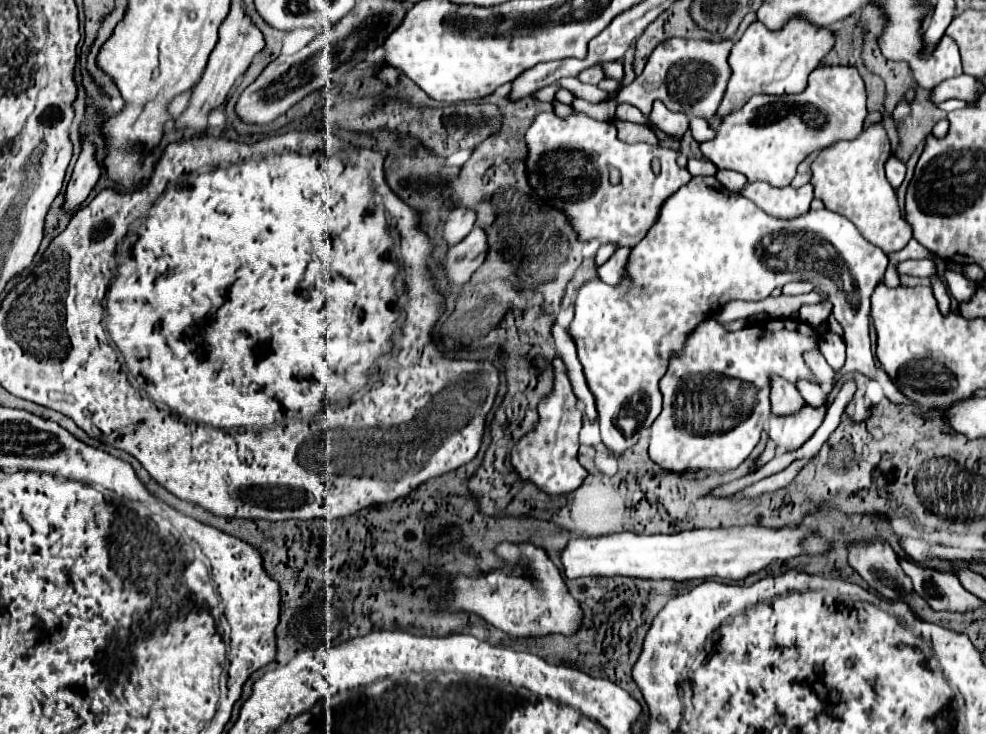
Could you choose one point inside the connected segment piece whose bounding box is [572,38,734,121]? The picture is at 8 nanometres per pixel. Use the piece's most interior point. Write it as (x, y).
(690, 76)

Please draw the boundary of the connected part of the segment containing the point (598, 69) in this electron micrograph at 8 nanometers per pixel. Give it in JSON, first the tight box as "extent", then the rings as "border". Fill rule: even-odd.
{"extent":[578,66,606,84],"border":[[[592,66],[592,68],[588,68],[588,70],[578,74],[578,80],[584,82],[584,84],[598,84],[604,78],[606,78],[606,74],[604,74],[602,66]]]}

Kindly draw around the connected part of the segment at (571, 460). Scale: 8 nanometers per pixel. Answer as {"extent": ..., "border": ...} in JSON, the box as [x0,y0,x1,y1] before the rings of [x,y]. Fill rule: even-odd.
{"extent":[512,356,588,494],"border":[[[560,356],[554,360],[556,378],[554,390],[538,404],[540,420],[536,428],[520,438],[512,448],[512,464],[520,478],[534,482],[540,490],[548,494],[564,494],[576,490],[588,472],[578,464],[578,432],[582,428],[582,412],[578,410],[578,398],[572,392],[570,380],[566,376],[566,366]]]}

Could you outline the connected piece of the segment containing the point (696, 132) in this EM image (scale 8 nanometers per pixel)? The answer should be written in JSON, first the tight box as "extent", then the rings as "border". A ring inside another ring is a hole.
{"extent":[690,118,714,142],"border":[[[696,118],[690,120],[690,130],[692,130],[692,136],[698,140],[698,142],[706,142],[710,138],[714,138],[714,128],[706,122],[696,122]]]}

